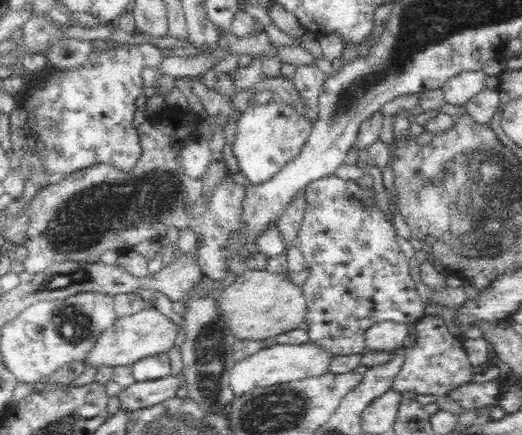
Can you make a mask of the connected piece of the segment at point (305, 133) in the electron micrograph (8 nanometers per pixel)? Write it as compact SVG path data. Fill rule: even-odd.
M282 101L249 105L237 121L237 133L233 141L233 155L239 162L241 175L253 185L269 181L301 153L311 133L312 126L308 120Z

